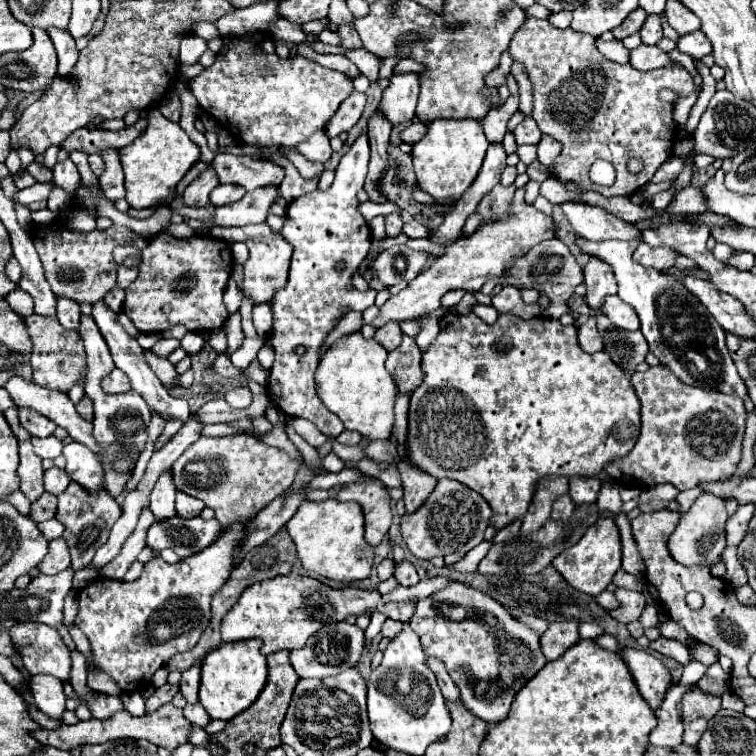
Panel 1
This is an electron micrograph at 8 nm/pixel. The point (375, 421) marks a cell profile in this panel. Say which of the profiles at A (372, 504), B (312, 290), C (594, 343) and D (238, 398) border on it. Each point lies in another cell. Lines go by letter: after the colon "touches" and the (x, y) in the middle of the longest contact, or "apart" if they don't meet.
A: apart
B: touches (322, 400)
C: apart
D: apart

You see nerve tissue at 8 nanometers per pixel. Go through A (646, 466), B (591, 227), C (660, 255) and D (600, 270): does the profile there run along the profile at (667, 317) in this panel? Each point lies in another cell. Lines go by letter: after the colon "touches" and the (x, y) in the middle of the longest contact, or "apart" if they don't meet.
A: touches (698, 386)
B: touches (609, 240)
C: touches (641, 264)
D: touches (610, 266)

